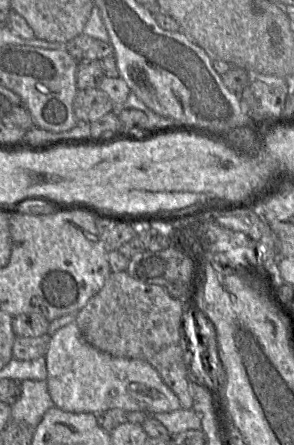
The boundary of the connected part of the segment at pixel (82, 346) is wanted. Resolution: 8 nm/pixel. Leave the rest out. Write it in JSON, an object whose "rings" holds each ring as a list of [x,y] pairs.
{"rings":[[[76,322],[60,328],[45,355],[47,387],[54,405],[70,413],[98,413],[119,408],[149,415],[181,409],[175,393],[147,360],[116,357],[101,352],[83,337]]]}

